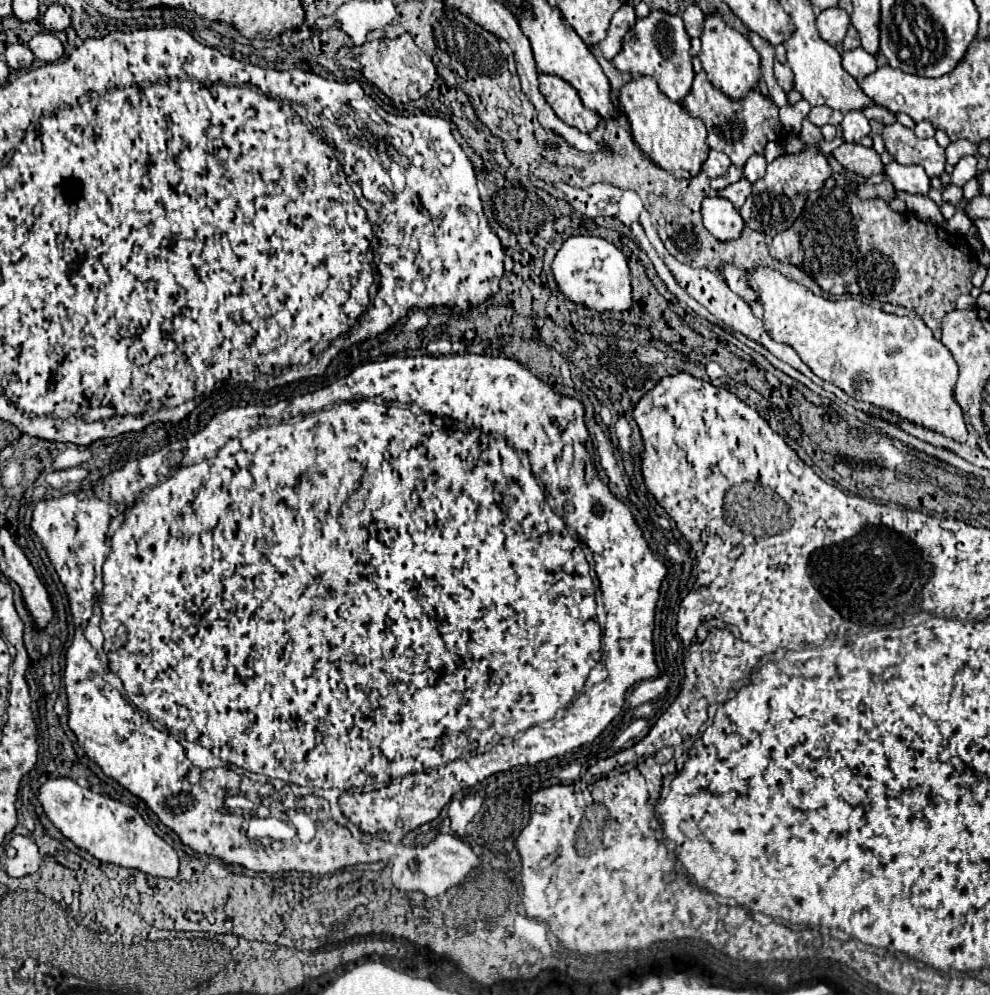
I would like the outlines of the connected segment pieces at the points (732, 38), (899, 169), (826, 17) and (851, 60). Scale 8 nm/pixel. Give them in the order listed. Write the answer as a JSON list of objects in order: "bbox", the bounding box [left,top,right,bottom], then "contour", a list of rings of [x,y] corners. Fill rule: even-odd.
[{"bbox":[699,10,761,98],"contour":[[[719,10],[711,12],[705,16],[703,22],[703,34],[701,34],[701,52],[699,52],[699,60],[703,64],[703,70],[707,72],[707,78],[729,98],[743,98],[747,96],[749,90],[753,90],[757,86],[757,82],[761,80],[761,72],[759,72],[759,54],[755,52],[755,48],[751,46],[751,42],[739,34],[737,30],[733,30],[725,20],[723,14]]]},{"bbox":[885,162,931,194],"contour":[[[891,162],[885,166],[885,176],[893,182],[897,190],[903,190],[909,194],[929,194],[931,190],[931,178],[921,166],[903,166],[903,164]]]},{"bbox":[817,8,849,46],"contour":[[[827,8],[817,16],[819,36],[831,46],[843,42],[847,28],[849,28],[849,14],[841,8]]]},{"bbox":[841,48,877,82],"contour":[[[855,48],[855,50],[847,50],[841,54],[841,64],[843,68],[859,82],[863,80],[867,74],[877,70],[877,60],[873,54],[865,52],[863,48]]]}]

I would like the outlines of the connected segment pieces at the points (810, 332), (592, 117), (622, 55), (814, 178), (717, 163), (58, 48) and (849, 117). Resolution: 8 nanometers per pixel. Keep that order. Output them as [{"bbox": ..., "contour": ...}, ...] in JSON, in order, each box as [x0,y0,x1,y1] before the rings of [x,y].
[{"bbox":[747,266,967,442],"contour":[[[757,266],[749,270],[747,284],[757,294],[755,302],[763,308],[761,320],[765,332],[775,342],[791,346],[821,380],[839,386],[855,400],[885,408],[913,424],[939,432],[957,442],[965,442],[967,428],[963,422],[963,412],[953,394],[957,382],[957,362],[953,354],[939,340],[933,338],[931,330],[923,324],[919,316],[901,318],[895,314],[887,314],[879,308],[873,308],[861,300],[853,298],[829,300],[823,296],[815,296],[803,284],[787,278],[785,274],[769,266]]]},{"bbox":[539,74,601,132],"contour":[[[539,74],[539,88],[545,96],[547,104],[553,108],[553,112],[567,124],[581,132],[593,132],[597,124],[601,122],[601,116],[589,108],[583,106],[579,100],[579,94],[571,84],[567,84],[563,78],[555,74]]]},{"bbox":[611,10,695,104],"contour":[[[651,10],[647,18],[637,18],[635,26],[627,32],[623,40],[623,50],[611,62],[621,72],[629,72],[633,76],[645,76],[645,74],[653,76],[659,90],[669,100],[679,104],[691,92],[691,84],[695,78],[689,54],[689,36],[683,28],[681,16],[659,10]]]},{"bbox":[739,118,831,236],"contour":[[[805,118],[801,126],[801,140],[807,144],[807,148],[799,154],[783,154],[767,164],[765,176],[753,184],[753,194],[739,210],[745,226],[749,226],[751,230],[761,230],[767,236],[775,236],[779,232],[785,232],[797,220],[805,206],[807,192],[811,188],[821,188],[823,182],[831,176],[831,166],[827,164],[825,156],[817,152],[817,144],[821,138],[823,136],[819,128]]]},{"bbox":[703,150,731,178],"contour":[[[711,150],[711,152],[709,152],[709,156],[707,156],[707,160],[705,160],[705,164],[703,164],[705,172],[707,172],[711,178],[723,176],[723,174],[727,172],[727,168],[729,168],[729,166],[731,166],[729,156],[727,156],[727,154],[723,154],[723,152],[717,152],[717,150]]]},{"bbox":[29,32,63,62],"contour":[[[53,32],[35,34],[29,42],[29,48],[35,54],[35,58],[39,58],[43,62],[55,62],[63,56],[63,46]]]},{"bbox":[841,110,869,142],"contour":[[[851,110],[845,114],[841,128],[843,128],[845,142],[857,142],[869,134],[869,120],[863,116],[863,112]]]}]

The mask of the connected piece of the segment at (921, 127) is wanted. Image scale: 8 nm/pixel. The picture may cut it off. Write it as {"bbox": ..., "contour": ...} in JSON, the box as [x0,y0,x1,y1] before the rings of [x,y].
{"bbox":[913,120,935,138],"contour":[[[923,120],[923,122],[915,124],[913,132],[915,132],[915,136],[917,136],[917,138],[931,138],[931,136],[935,136],[935,128],[933,128],[933,124],[931,124],[931,122],[927,122],[927,120]]]}

